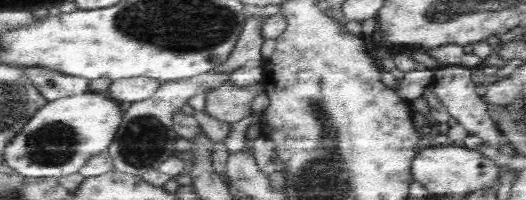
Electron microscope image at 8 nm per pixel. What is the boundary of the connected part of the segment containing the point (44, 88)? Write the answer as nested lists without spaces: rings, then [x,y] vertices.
[[[26,66],[24,74],[32,82],[47,102],[57,98],[88,92],[88,81],[72,75],[63,75],[56,70],[44,69],[42,66]]]

